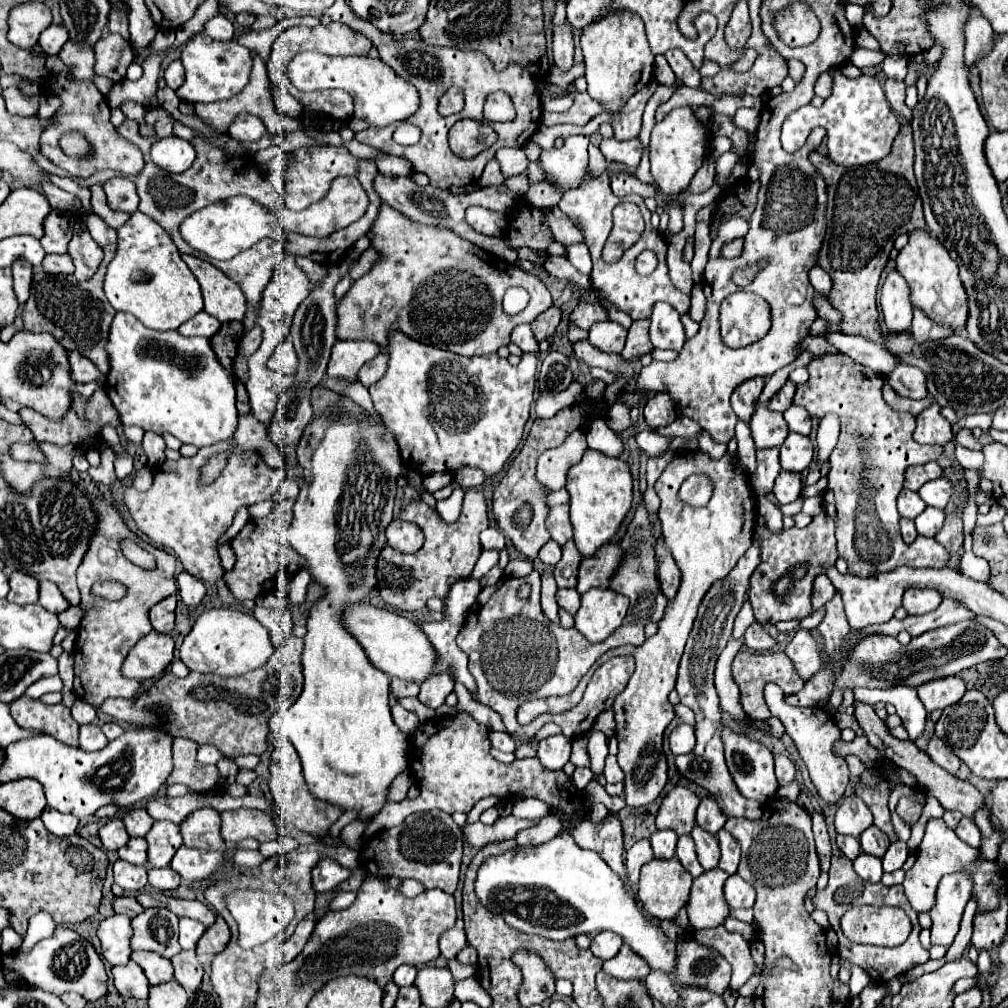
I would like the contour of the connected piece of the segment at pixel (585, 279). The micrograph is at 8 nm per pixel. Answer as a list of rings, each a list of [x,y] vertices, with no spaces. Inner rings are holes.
[[[549,256],[549,258],[545,260],[545,268],[547,268],[547,272],[549,272],[551,276],[555,276],[557,280],[573,282],[573,284],[577,284],[577,286],[581,286],[581,288],[589,288],[589,284],[591,284],[589,276],[579,274],[579,272],[571,266],[571,262],[569,262],[567,258]]]

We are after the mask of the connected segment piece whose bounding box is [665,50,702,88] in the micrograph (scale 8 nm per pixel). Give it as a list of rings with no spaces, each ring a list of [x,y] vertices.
[[[669,50],[667,54],[667,62],[675,74],[675,78],[683,80],[685,86],[691,86],[691,88],[701,88],[701,74],[693,68],[691,60],[681,52],[681,50]]]

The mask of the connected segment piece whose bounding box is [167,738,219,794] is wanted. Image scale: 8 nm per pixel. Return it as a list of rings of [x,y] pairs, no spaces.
[[[173,738],[173,762],[175,768],[167,778],[167,784],[185,784],[191,792],[209,792],[219,786],[217,766],[197,764],[197,744],[187,738]]]

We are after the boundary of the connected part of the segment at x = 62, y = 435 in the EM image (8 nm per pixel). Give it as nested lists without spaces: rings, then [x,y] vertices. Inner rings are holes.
[[[103,388],[95,390],[95,394],[93,394],[89,400],[81,400],[79,396],[77,396],[75,400],[77,400],[75,406],[63,416],[61,422],[45,420],[41,414],[37,414],[37,412],[31,410],[31,408],[23,408],[19,414],[21,414],[21,418],[25,420],[27,428],[33,432],[33,436],[35,436],[37,442],[55,442],[55,444],[59,444],[59,446],[65,446],[65,444],[79,446],[79,444],[85,442],[87,436],[97,438],[97,436],[99,436],[99,430],[101,430],[105,424],[111,424],[111,426],[121,424],[119,414],[117,414],[117,410],[113,408],[113,402],[107,398],[107,392],[105,392]]]

